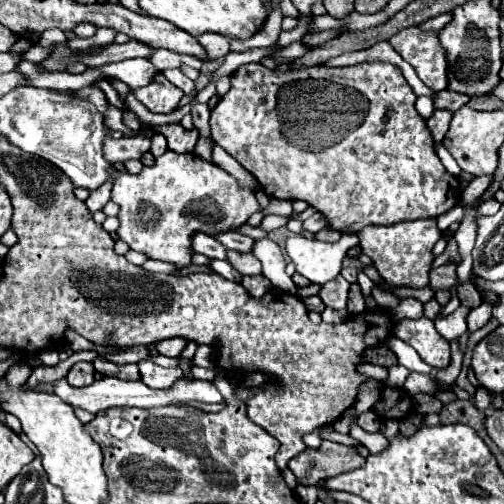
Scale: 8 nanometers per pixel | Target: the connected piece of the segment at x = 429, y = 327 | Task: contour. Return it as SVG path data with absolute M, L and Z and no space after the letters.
M427 317L399 321L395 327L395 337L411 345L421 359L435 369L445 369L451 361L449 343L437 333L435 323Z

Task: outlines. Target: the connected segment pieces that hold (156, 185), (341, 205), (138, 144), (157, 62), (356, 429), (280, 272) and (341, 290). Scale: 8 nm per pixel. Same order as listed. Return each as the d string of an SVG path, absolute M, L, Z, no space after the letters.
M167 149L161 157L155 159L155 165L143 167L139 175L131 175L125 171L119 171L115 167L109 167L109 179L113 181L111 189L111 201L115 201L121 211L119 219L121 225L117 229L119 239L123 239L131 249L147 253L151 259L169 261L187 267L191 263L191 235L197 231L203 231L207 235L231 231L233 227L243 225L249 215L259 211L259 205L255 201L255 193L249 189L239 189L237 181L219 169L213 163L207 163L199 159L195 153L175 153Z
M247 63L235 69L231 75L231 89L227 95L223 95L217 103L217 107L211 111L211 137L217 145L221 145L229 155L233 155L243 167L259 179L261 189L273 197L273 199L301 199L315 207L339 233L359 233L367 225L395 225L401 221L413 221L413 219L427 219L427 217L439 217L453 209L461 201L461 181L451 175L443 163L439 161L433 137L425 125L425 119L415 111L415 93L403 79L401 71L389 63L357 63L351 67L297 67L297 69L269 69L263 63Z
M105 125L105 135L103 135L103 157L115 165L115 163L125 163L129 159L141 159L145 151L149 151L149 139L137 139L137 137L121 137L113 139L111 129Z
M165 49L153 51L149 61L159 71L165 71L165 69L171 69L171 67L181 67L181 65L189 65L193 69L201 69L201 65L203 65L201 59L195 59L195 57L189 57L189 55L177 55L177 53L171 53L171 51L165 51Z
M351 413L351 435L361 441L361 445L365 445L369 449L369 453L379 453L381 449L385 449L385 437L381 433L367 433L359 427L357 423L357 413Z
M269 237L255 239L251 253L257 255L257 259L261 261L263 275L273 283L273 287L287 291L287 293L295 293L297 287L291 281L291 277L287 277L287 262L285 262L285 257L283 257L283 253L275 241L271 241Z
M339 273L339 277L335 277L331 281L331 287L329 285L323 285L321 299L323 299L323 303L331 305L333 309L345 309L347 307L347 291L349 291L349 283Z

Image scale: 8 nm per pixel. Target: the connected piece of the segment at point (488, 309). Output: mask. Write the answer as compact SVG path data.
M483 301L479 307L471 309L471 313L469 313L469 317L467 317L469 333L473 333L473 331L477 331L479 327L483 327L483 325L491 319L493 311L495 311L495 305L493 305L491 301Z

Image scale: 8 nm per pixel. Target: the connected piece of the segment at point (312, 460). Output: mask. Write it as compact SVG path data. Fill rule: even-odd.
M321 441L317 449L305 449L305 453L289 461L289 469L301 485L315 485L321 479L337 477L337 473L347 473L363 465L365 459L353 447L335 441Z

